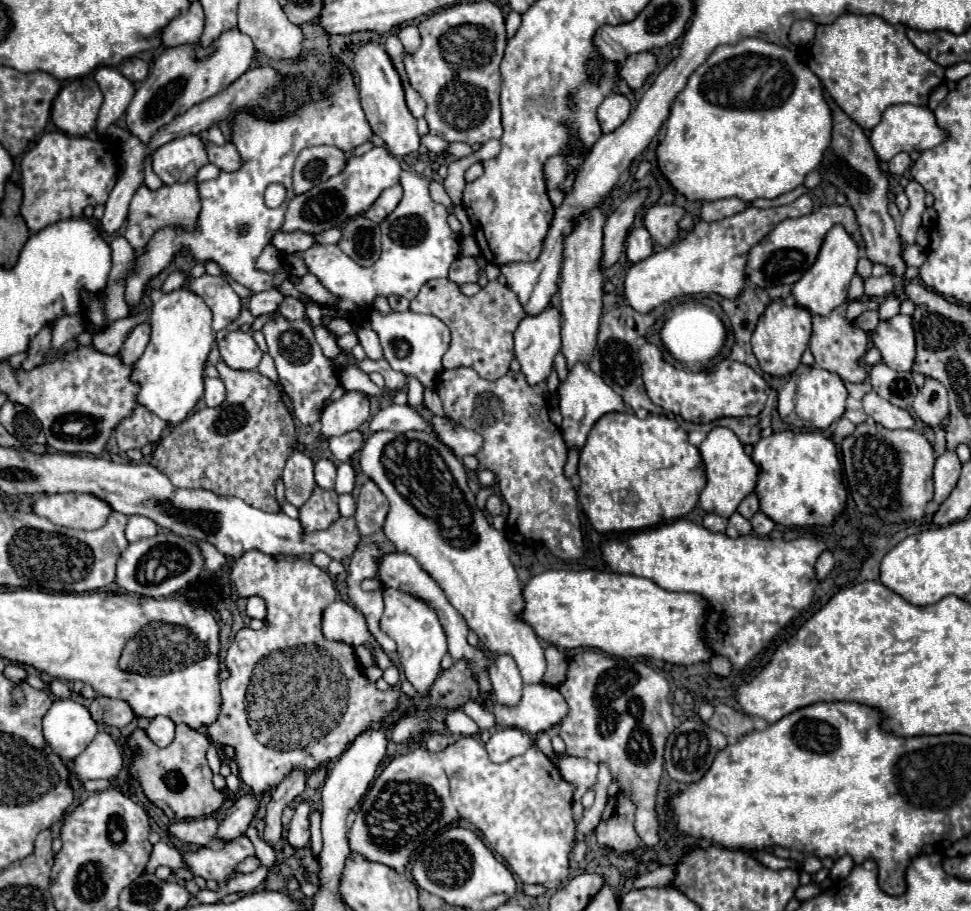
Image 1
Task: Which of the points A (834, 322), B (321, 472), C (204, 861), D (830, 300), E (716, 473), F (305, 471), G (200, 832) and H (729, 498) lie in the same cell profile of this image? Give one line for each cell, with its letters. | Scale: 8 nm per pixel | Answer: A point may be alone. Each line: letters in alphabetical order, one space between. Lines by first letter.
A
B
C
D
E H
F
G

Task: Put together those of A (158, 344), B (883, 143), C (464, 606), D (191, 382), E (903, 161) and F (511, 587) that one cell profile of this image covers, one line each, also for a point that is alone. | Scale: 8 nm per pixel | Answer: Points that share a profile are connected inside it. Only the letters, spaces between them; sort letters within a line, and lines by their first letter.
A D
B
C F
E

